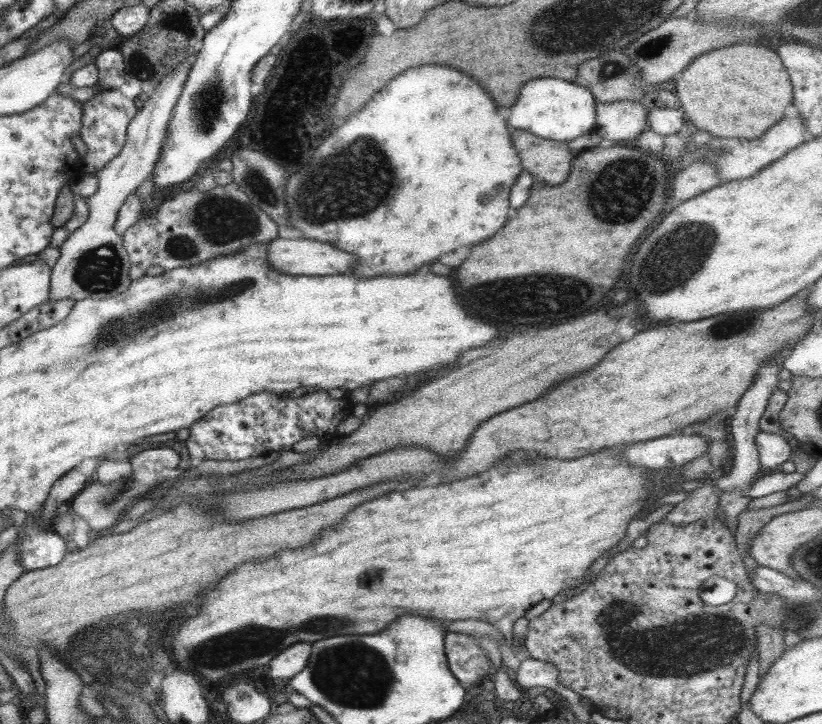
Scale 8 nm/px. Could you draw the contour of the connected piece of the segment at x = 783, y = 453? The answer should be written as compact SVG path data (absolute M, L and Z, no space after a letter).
M760 430L754 439L759 455L759 466L765 470L773 470L781 463L791 460L791 449L783 437Z

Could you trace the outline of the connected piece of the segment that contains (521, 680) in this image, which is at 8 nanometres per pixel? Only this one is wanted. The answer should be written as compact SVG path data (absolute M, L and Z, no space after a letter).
M521 656L517 670L513 672L512 679L516 686L522 690L543 686L549 691L555 691L558 685L557 669L547 662L535 660L529 656Z

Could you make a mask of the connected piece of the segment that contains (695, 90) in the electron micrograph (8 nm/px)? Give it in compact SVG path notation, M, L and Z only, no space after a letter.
M739 42L727 48L711 49L695 57L676 77L675 94L684 119L687 121L689 118L697 130L705 130L719 138L753 139L783 116L785 106L792 101L791 86L785 68L773 52L762 46L754 46L752 42Z

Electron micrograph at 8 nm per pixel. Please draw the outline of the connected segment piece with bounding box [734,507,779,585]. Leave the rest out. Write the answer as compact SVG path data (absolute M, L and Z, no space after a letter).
M759 508L759 509L745 509L744 512L739 513L736 516L738 525L734 534L735 547L741 555L741 561L743 561L743 569L747 573L747 581L753 585L751 580L751 573L753 569L757 567L757 563L751 556L749 556L749 543L757 537L757 532L763 528L763 525L767 524L773 517L779 516L777 508Z

